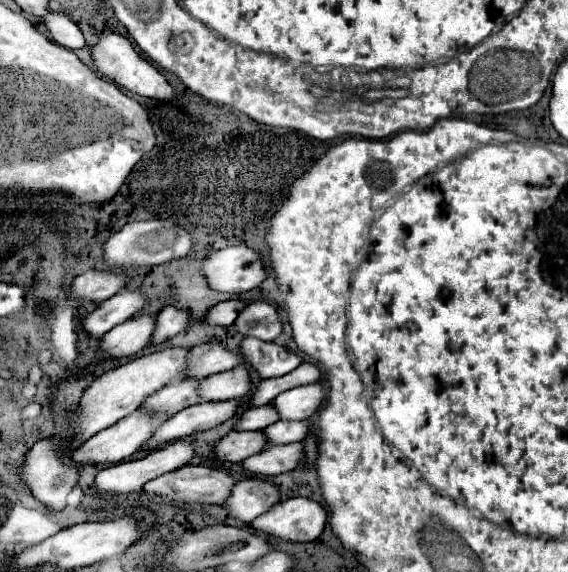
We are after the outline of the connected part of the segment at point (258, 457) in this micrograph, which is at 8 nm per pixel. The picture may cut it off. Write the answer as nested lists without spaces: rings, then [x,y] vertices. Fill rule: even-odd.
[[[293,442],[293,444],[263,448],[259,454],[253,454],[251,458],[243,460],[241,468],[257,476],[277,476],[297,468],[301,458],[303,458],[303,444]]]

